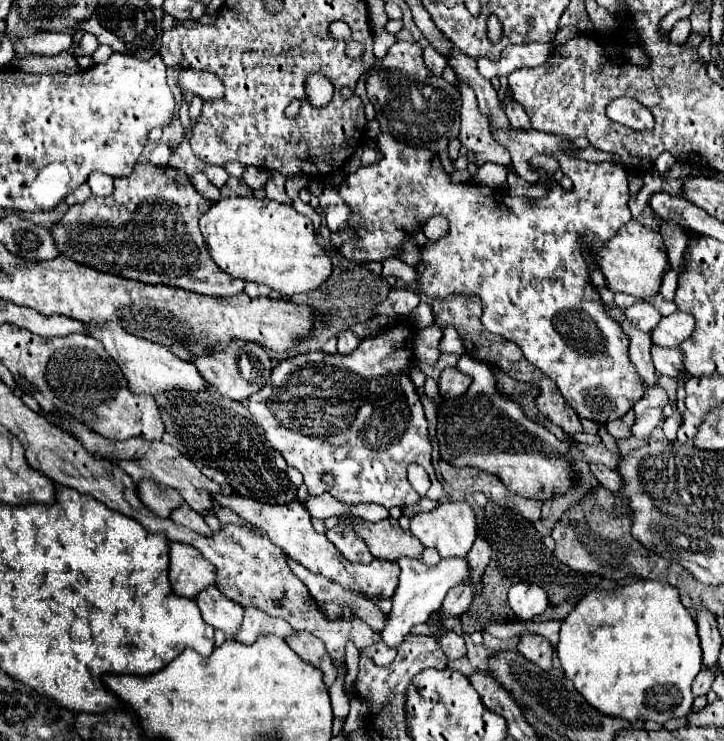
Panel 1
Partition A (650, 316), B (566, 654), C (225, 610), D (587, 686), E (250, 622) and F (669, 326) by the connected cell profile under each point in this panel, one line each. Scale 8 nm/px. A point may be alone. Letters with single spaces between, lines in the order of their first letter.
A
B D
C
E
F

